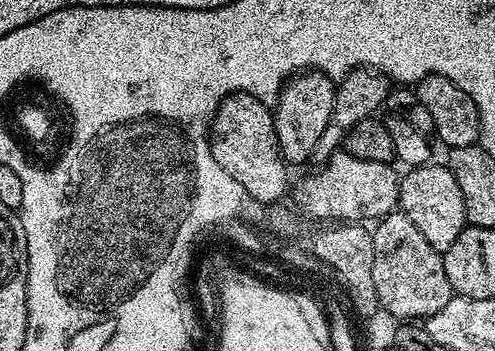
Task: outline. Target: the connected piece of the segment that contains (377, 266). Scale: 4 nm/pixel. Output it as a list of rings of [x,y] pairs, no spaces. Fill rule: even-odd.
[[[395,209],[391,215],[377,220],[372,231],[372,281],[376,281],[376,297],[379,308],[383,312],[402,319],[398,321],[424,321],[432,313],[444,309],[452,298],[448,273],[444,273],[443,252],[428,245],[424,233],[412,225],[412,217],[408,217],[401,209]]]

